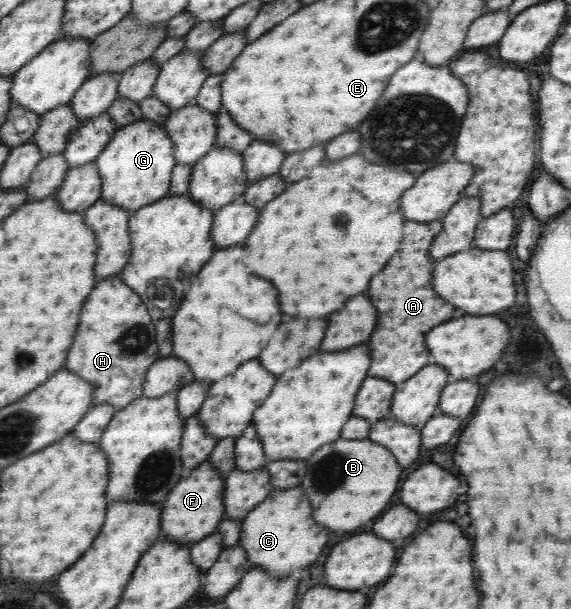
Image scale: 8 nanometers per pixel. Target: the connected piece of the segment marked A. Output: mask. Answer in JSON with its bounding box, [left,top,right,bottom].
[367,220,455,384]

